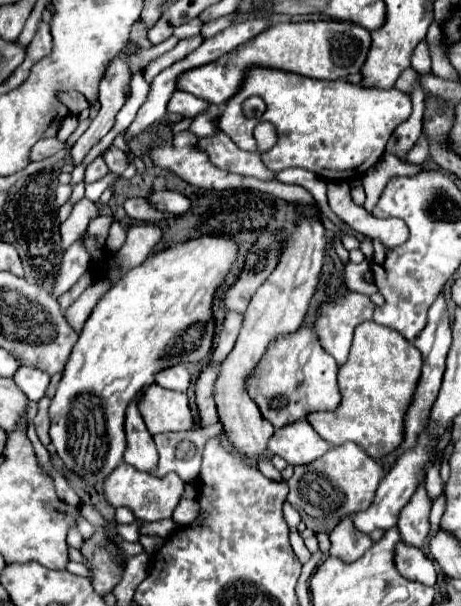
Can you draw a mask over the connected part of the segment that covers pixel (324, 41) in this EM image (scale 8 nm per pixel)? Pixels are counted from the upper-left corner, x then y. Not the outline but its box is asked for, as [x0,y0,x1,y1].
[177,19,371,105]

